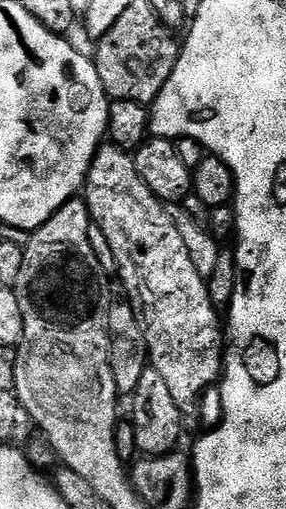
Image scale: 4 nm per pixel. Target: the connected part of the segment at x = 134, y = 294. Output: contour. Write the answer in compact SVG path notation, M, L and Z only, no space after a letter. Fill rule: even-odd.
M109 143L99 146L87 171L84 200L92 224L104 231L112 247L118 268L116 277L126 288L130 306L136 311L136 319L140 323L140 331L144 331L149 364L160 371L164 383L168 383L168 392L172 394L172 399L176 399L178 406L183 411L190 411L198 396L213 381L215 384L221 378L224 368L224 325L220 317L218 321L220 309L212 303L207 278L196 271L196 263L192 263L192 255L188 255L188 247L184 247L184 239L180 231L176 231L176 223L172 223L166 205L158 200L148 183L140 179L140 171L136 171L136 163L127 150Z

